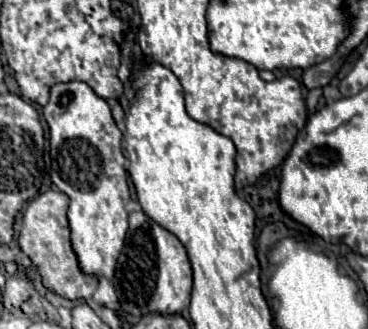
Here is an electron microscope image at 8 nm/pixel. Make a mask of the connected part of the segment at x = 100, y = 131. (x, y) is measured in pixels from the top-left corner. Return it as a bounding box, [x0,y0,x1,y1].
[43,82,129,278]

